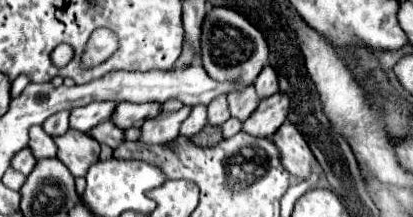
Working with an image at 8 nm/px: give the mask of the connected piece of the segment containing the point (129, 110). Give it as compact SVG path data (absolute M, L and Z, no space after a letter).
M122 101L116 105L116 111L112 113L110 121L116 123L120 129L128 127L142 127L142 123L150 117L156 117L160 113L162 105L160 103L128 103Z

